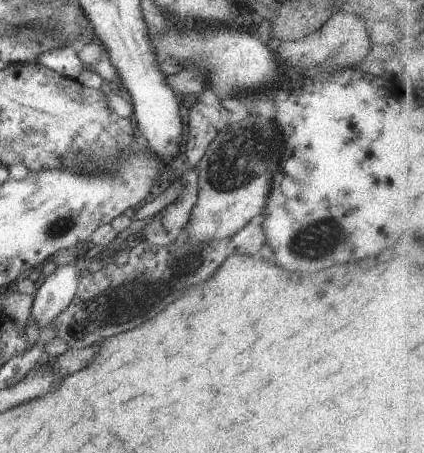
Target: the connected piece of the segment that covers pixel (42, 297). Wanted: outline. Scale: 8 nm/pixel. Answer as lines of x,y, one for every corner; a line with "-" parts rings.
77,258
74,263
62,265
38,287
33,295
34,303
29,317
40,331
54,323
54,319
72,303
86,264
86,261

